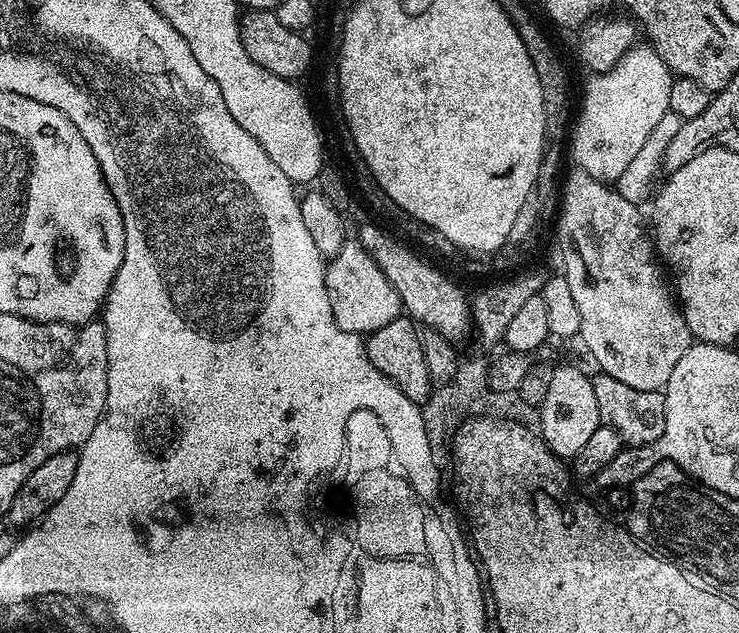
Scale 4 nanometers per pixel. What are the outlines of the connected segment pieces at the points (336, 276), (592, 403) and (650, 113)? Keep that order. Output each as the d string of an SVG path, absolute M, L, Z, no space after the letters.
M345 239L342 250L327 261L324 269L324 285L330 298L330 308L334 314L334 322L347 332L367 334L386 326L386 322L394 322L401 315L400 296L390 286L386 274L370 258L370 254L360 245L359 239Z
M564 364L561 368L551 369L550 390L546 390L546 398L538 406L538 431L555 456L575 458L594 438L594 430L602 426L598 398L594 398L592 376L572 364Z
M651 46L640 47L632 47L609 72L593 75L593 80L584 88L580 117L577 120L575 117L574 127L570 132L570 156L572 152L576 159L575 167L579 171L590 174L596 180L614 182L619 178L622 170L626 170L626 166L634 162L634 154L638 154L638 150L646 143L650 130L654 130L654 126L658 126L658 121L662 119L662 114L668 112L673 74Z

